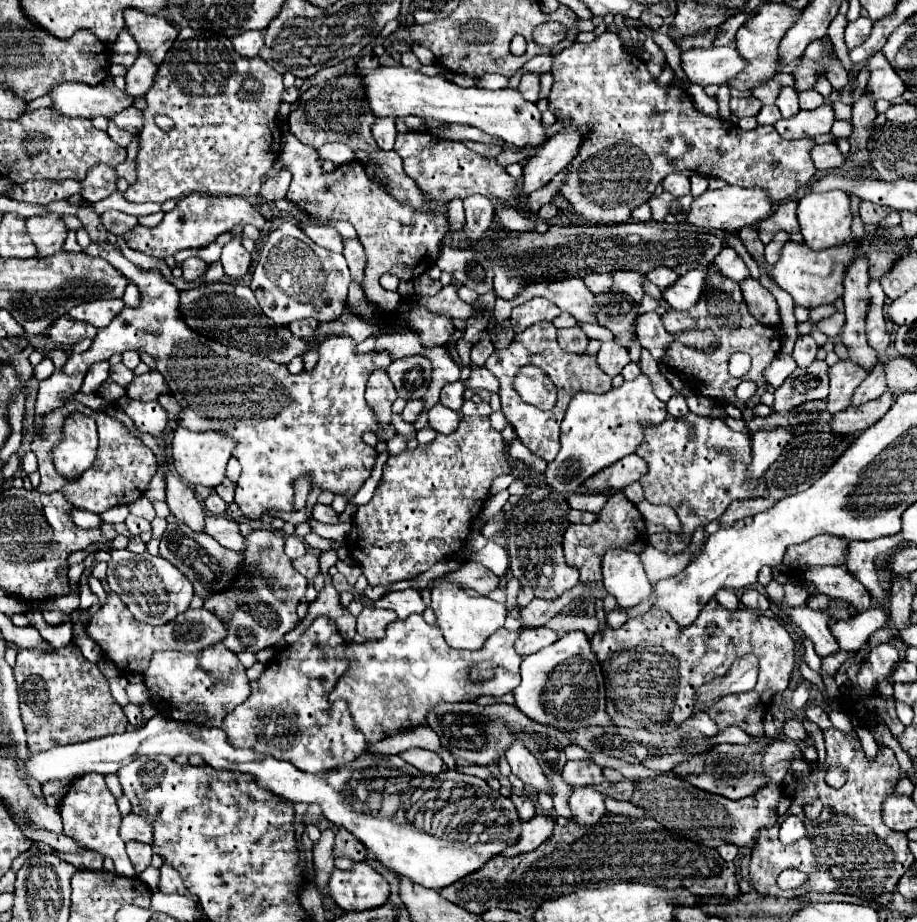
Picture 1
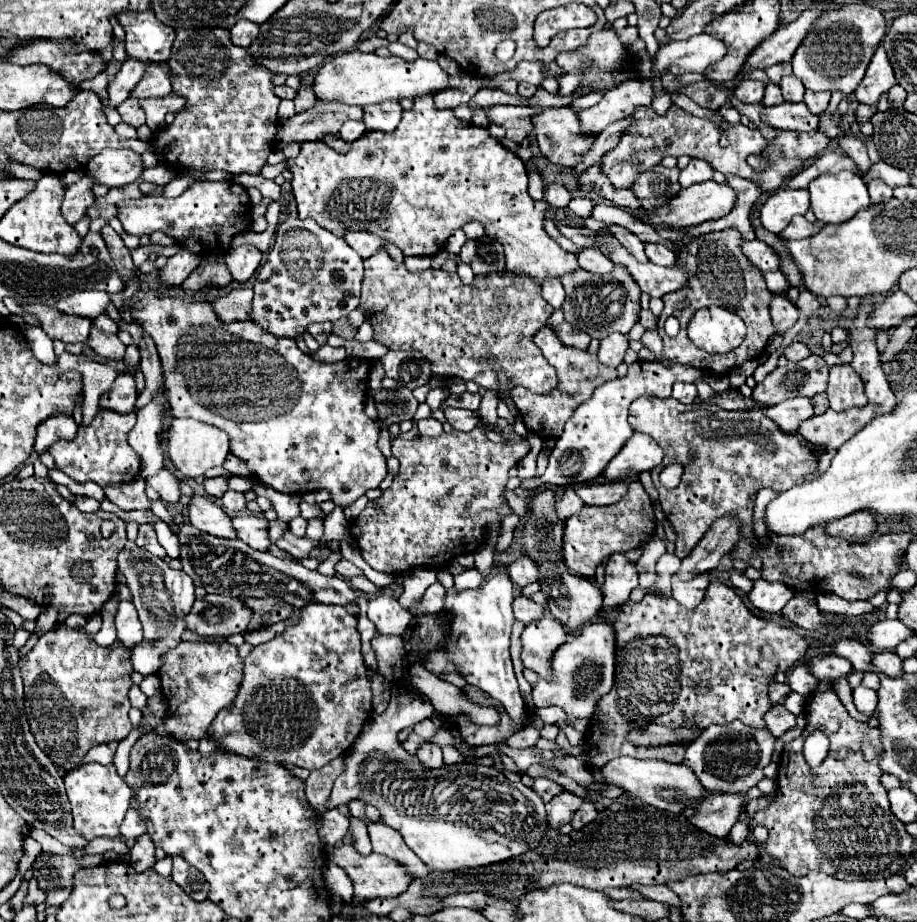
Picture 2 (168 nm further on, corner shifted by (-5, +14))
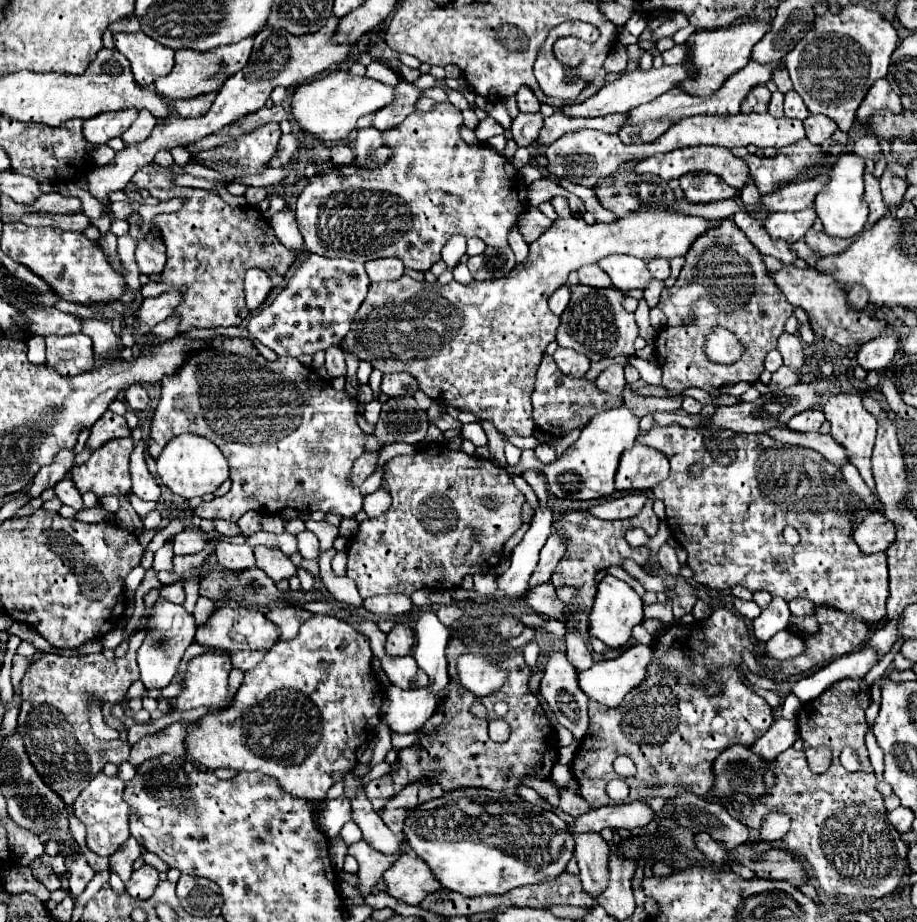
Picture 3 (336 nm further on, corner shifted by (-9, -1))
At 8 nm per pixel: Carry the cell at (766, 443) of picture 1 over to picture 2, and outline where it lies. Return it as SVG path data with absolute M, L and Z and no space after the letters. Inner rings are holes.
M791 398L777 406L769 406L765 416L771 418L781 432L797 434L801 422L813 416L813 402L811 398Z

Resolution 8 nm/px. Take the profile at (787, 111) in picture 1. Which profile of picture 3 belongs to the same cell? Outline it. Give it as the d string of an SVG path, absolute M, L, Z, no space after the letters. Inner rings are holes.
M795 91L785 93L785 115L793 117L793 119L801 119L801 121L807 119L807 115L809 115L809 109L805 107L803 99Z

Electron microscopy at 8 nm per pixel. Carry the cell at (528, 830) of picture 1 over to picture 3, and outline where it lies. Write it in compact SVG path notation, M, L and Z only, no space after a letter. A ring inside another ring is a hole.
M645 801L617 803L605 805L599 809L591 809L589 813L577 817L575 825L569 827L571 835L587 833L587 831L603 831L603 829L637 829L651 823L655 811Z

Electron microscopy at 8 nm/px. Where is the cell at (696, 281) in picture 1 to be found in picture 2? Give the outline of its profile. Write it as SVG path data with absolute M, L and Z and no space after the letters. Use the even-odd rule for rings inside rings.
M617 240L611 242L611 256L609 258L615 264L627 266L631 276L635 276L635 280L639 282L639 288L653 298L661 298L669 292L677 292L689 284L687 282L689 274L687 274L685 266L663 268L663 266L655 266L651 262L641 264Z

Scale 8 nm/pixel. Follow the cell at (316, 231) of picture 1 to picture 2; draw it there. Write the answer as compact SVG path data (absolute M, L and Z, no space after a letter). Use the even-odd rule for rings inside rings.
M345 230L345 232L343 232L343 240L345 240L355 252L359 252L361 258L367 258L367 256L375 254L377 250L381 250L381 238L377 238L375 234Z

